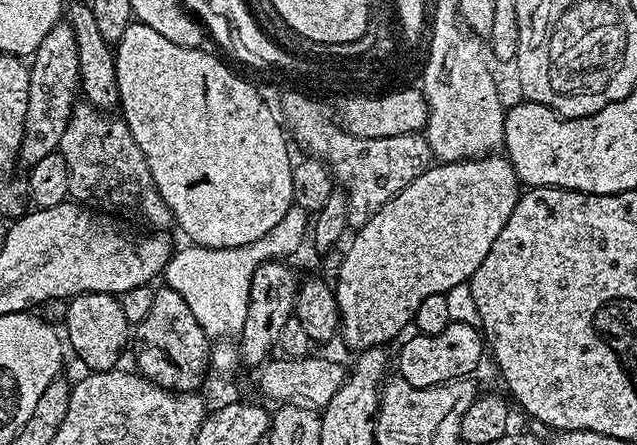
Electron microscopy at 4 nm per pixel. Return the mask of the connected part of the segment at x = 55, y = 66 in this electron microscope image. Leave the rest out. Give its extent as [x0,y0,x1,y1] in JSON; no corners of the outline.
[19,23,81,166]

